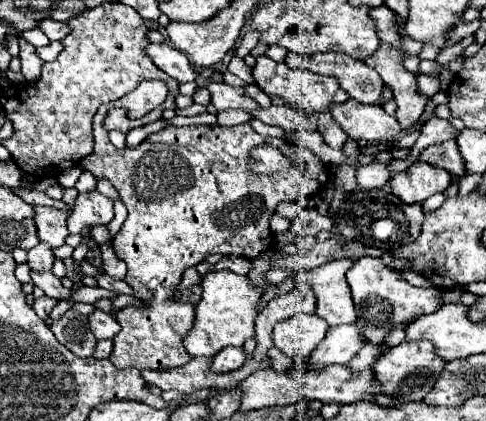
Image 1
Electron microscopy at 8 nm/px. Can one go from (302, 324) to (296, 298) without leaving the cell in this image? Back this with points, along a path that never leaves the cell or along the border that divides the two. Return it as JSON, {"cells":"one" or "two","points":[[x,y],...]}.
{"cells":"two","points":[[274,346],[272,342],[272,330],[277,323],[280,323],[281,321],[283,321],[283,319],[288,319],[293,315],[315,313]]}

